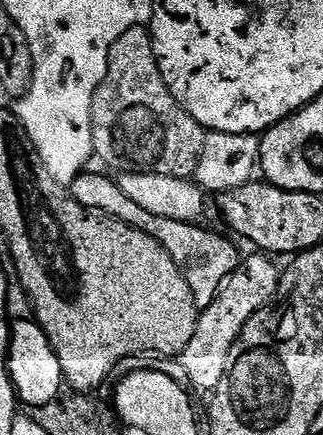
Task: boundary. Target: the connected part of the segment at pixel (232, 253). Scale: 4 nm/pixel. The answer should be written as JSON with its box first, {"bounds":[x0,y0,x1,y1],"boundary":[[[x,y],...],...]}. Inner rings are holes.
{"bounds":[70,172,241,311],"boundary":[[[84,172],[77,175],[70,184],[71,195],[77,204],[97,214],[108,214],[110,218],[121,220],[149,236],[153,236],[173,256],[177,268],[185,276],[185,284],[189,284],[189,292],[193,292],[195,306],[200,311],[209,308],[227,277],[239,267],[241,253],[227,238],[214,234],[211,230],[202,230],[202,225],[182,222],[181,220],[165,220],[165,216],[153,216],[153,212],[145,212],[125,192],[121,192],[118,181],[114,177],[106,178],[103,174]]]}

